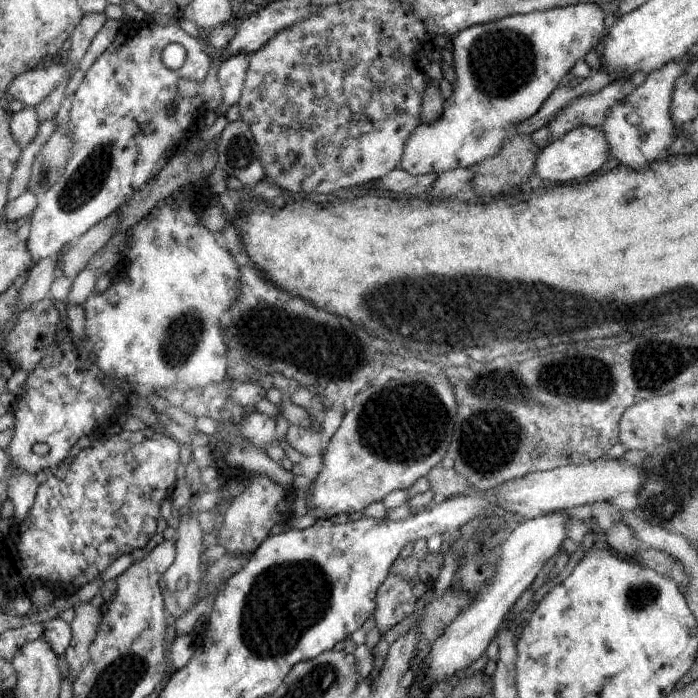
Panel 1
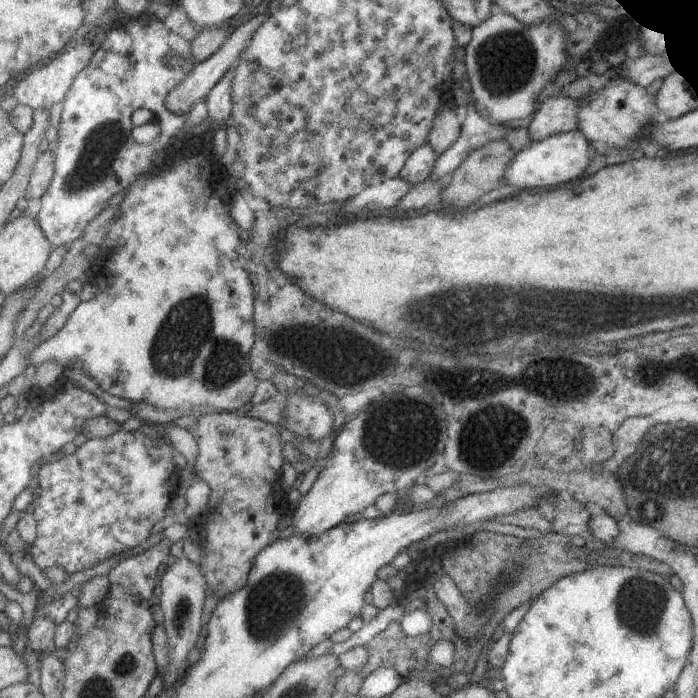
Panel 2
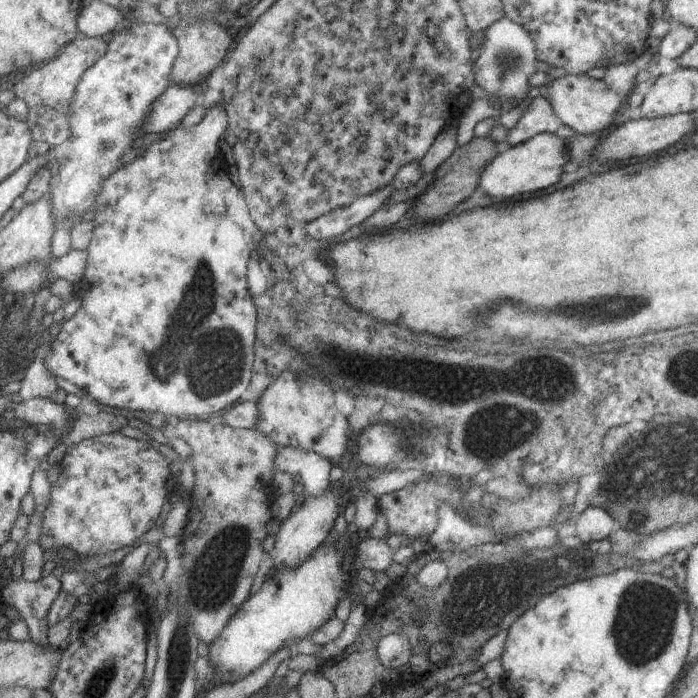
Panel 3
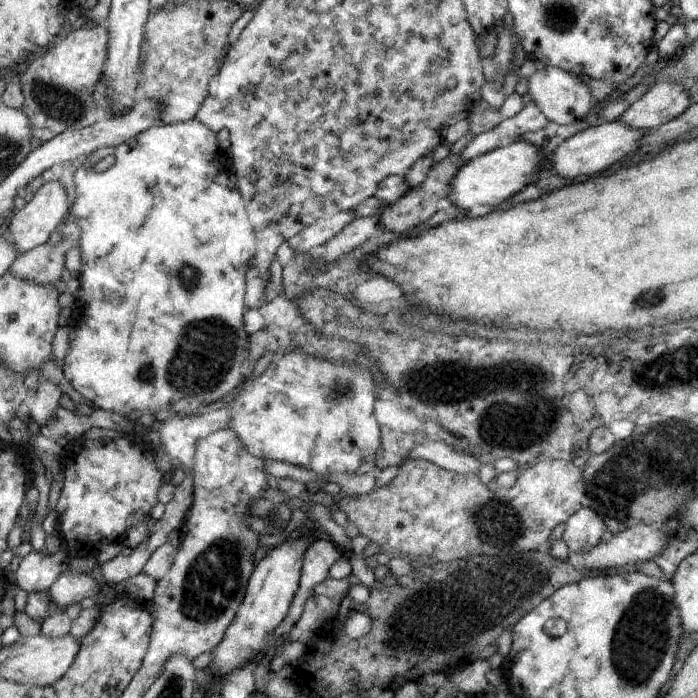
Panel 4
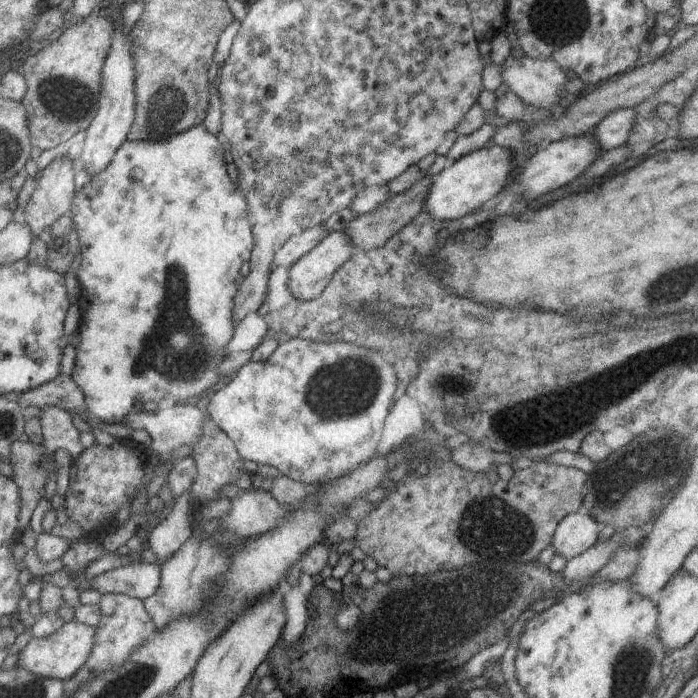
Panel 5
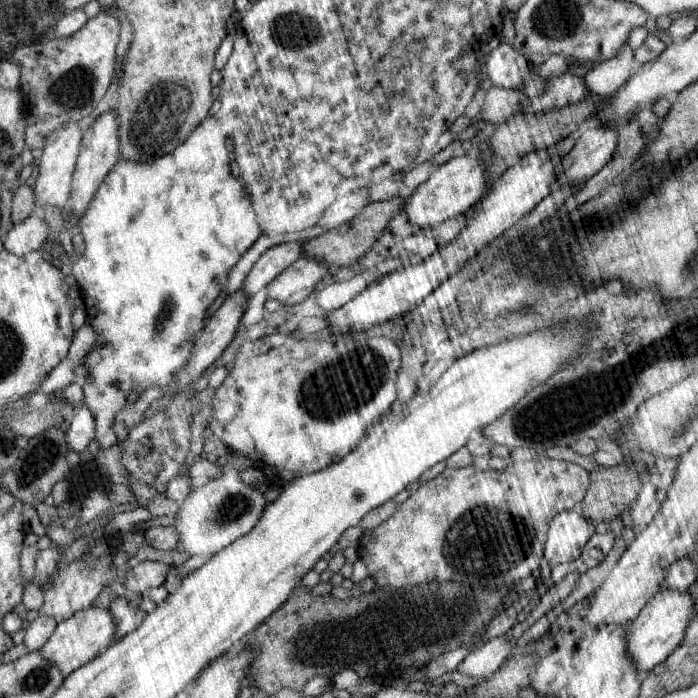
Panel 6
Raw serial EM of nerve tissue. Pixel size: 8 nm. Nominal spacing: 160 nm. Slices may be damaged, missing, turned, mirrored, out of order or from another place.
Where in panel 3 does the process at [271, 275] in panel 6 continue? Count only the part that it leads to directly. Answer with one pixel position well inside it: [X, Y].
[335, 222]

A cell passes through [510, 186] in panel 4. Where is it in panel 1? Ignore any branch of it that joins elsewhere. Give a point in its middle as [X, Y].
[579, 154]

